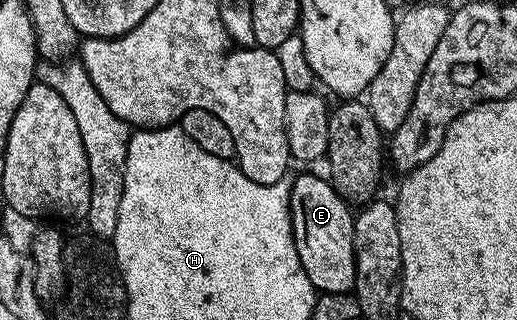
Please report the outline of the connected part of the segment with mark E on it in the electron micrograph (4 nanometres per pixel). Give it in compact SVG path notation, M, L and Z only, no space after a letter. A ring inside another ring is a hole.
M304 170L297 180L291 181L290 214L298 258L317 293L352 292L356 286L353 209L325 177L323 180L308 171L312 170Z

